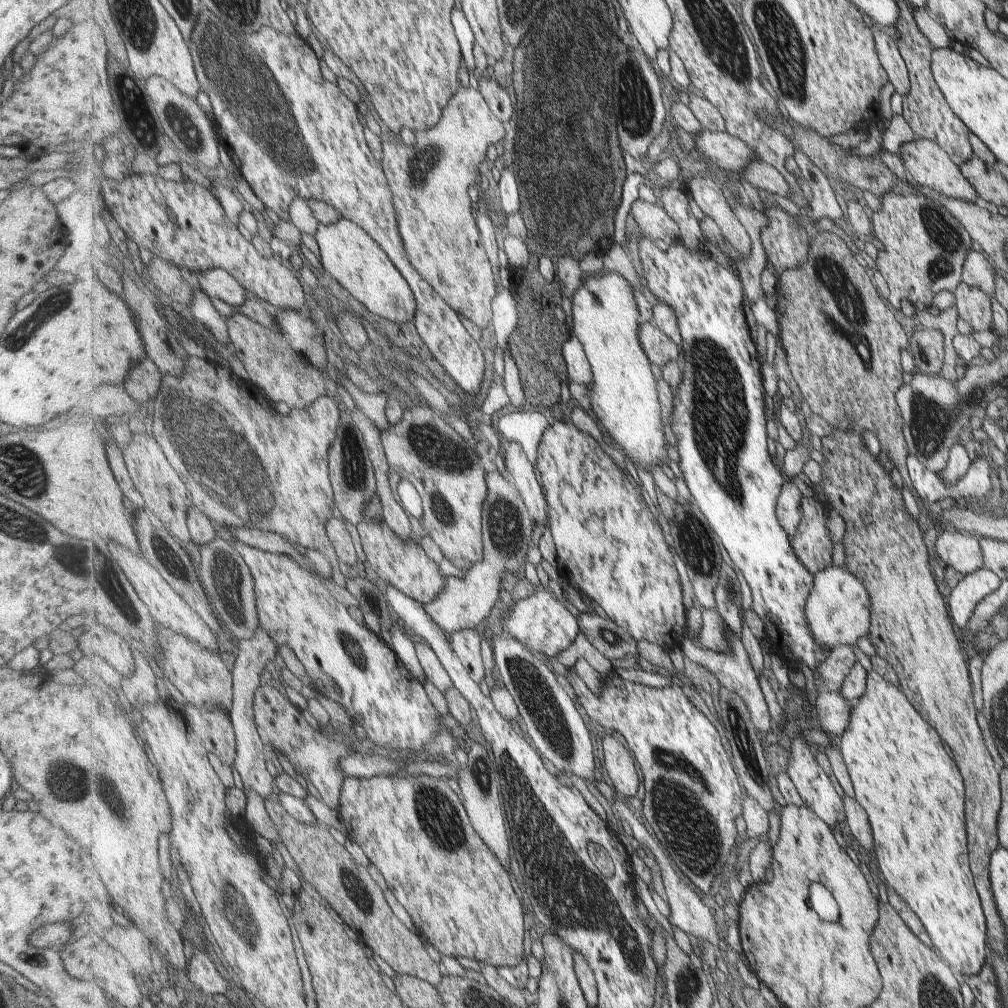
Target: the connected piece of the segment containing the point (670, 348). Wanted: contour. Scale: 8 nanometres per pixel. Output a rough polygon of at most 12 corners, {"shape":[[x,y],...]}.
{"shape":[[642,322],[642,345],[657,366],[682,349],[654,323]]}

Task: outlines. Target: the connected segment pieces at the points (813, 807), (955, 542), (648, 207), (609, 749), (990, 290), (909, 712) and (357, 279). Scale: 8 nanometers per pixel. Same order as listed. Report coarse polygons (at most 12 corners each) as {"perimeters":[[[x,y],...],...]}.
{"perimeters":[[[797,737],[784,772],[803,807],[830,829],[844,800]],[[943,530],[934,539],[947,569],[983,568],[976,536]],[[639,199],[632,224],[668,245],[680,242],[679,225],[665,207]],[[613,733],[600,740],[606,770],[618,796],[641,786],[633,754]],[[974,250],[962,264],[962,282],[994,294],[991,264]],[[866,672],[837,745],[873,870],[963,977],[985,962],[963,784]],[[347,217],[319,222],[323,268],[369,312],[415,320],[414,289]]]}

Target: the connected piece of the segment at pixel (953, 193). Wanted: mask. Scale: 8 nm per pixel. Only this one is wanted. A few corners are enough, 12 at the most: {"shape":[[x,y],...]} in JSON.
{"shape":[[901,143],[908,181],[952,199],[979,202],[959,166],[937,144]]}

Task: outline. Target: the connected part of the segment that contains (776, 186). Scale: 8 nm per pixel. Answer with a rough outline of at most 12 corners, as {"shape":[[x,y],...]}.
{"shape":[[753,159],[743,177],[757,190],[777,196],[790,193],[772,166]]}

